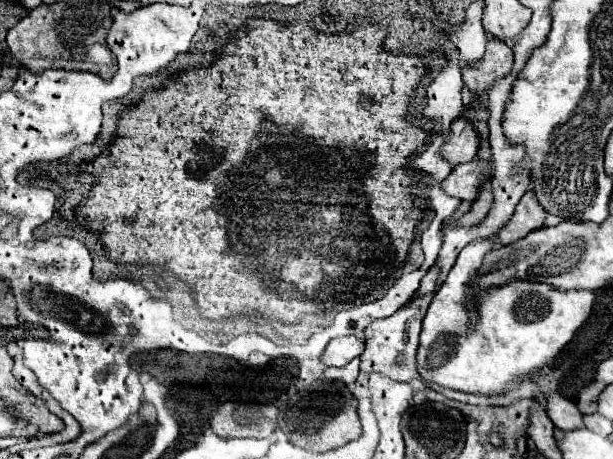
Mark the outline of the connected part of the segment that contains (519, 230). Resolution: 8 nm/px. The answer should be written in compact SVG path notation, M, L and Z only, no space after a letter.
M527 191L521 197L519 205L515 207L515 213L509 219L509 223L495 235L495 243L497 245L509 245L513 241L519 241L527 233L531 233L533 229L543 227L543 219L545 219L545 211L537 203L535 195L531 191Z

